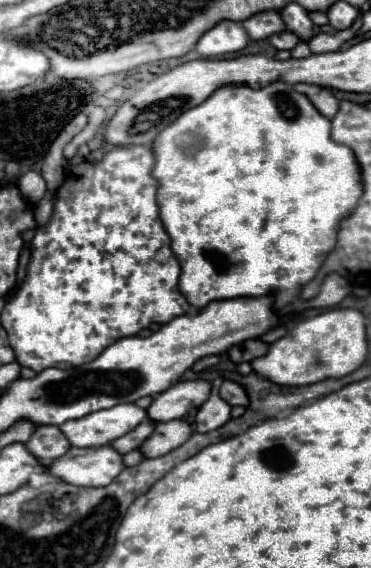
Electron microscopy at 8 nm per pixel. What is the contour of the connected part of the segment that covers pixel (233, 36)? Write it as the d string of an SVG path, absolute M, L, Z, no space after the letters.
M219 21L213 29L205 31L197 41L195 49L201 57L217 57L233 51L241 51L247 45L247 33L241 23Z

